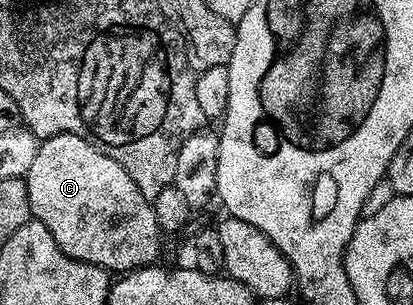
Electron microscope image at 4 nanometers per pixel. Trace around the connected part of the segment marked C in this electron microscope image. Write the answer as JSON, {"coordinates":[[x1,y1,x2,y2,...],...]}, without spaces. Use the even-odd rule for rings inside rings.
{"coordinates":[[56,134,43,140,24,180,33,218,50,229,59,248,70,258,98,264,112,273,127,273,139,267,151,266,159,260,157,257,162,249,164,234,157,221,153,202,138,189,122,165,98,150,88,139,77,134]]}

